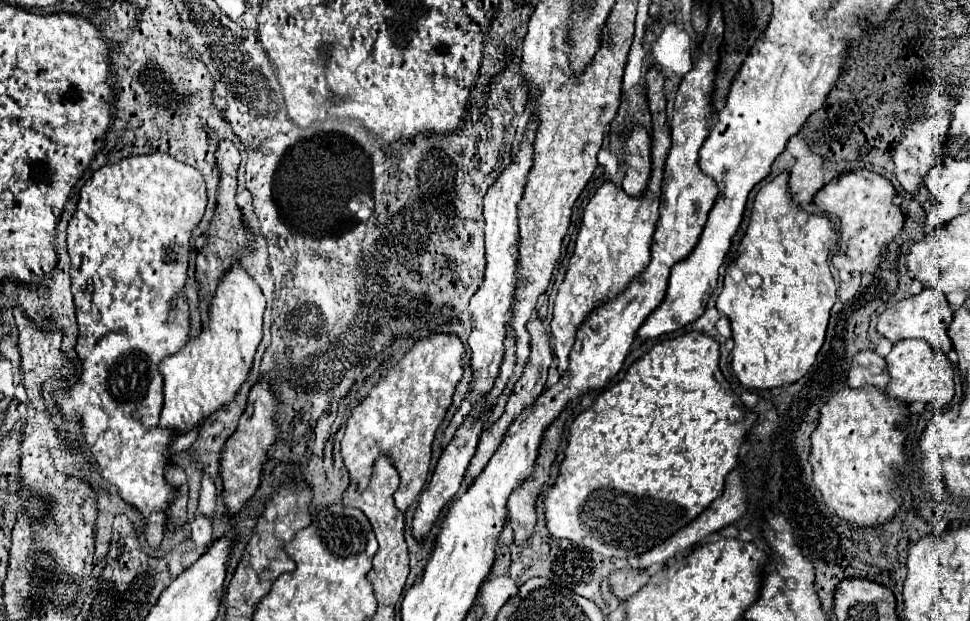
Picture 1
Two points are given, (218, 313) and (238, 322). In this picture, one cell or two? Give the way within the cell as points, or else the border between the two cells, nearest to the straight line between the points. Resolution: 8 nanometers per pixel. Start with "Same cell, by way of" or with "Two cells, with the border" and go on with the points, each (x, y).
Same cell, by way of (228, 317)

